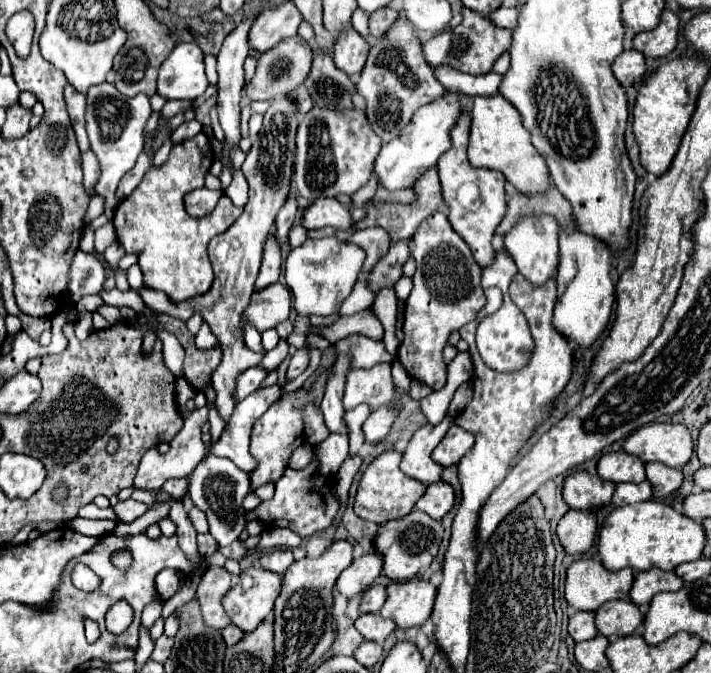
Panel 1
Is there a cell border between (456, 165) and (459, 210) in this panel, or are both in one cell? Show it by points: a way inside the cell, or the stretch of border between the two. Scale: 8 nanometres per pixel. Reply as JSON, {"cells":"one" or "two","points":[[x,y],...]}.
{"cells":"one","points":[[448,176],[455,205]]}

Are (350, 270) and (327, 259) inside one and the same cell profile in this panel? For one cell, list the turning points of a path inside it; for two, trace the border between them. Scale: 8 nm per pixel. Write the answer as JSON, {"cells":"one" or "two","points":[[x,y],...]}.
{"cells":"one","points":[[337,270]]}

